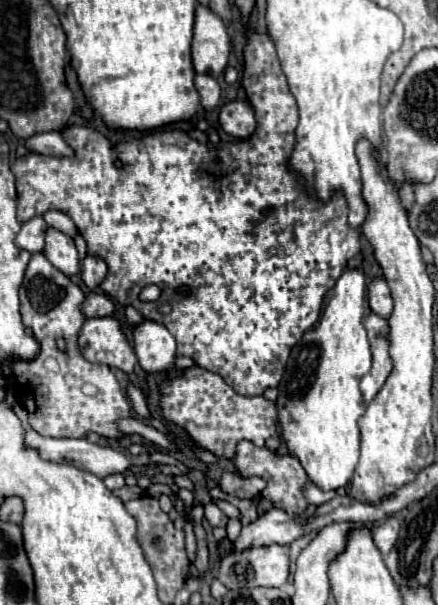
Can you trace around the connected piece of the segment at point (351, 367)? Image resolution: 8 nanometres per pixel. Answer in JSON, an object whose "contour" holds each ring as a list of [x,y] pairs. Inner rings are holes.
{"contour":[[[344,270],[338,278],[336,286],[326,292],[324,310],[320,316],[320,324],[312,326],[304,332],[304,346],[294,346],[290,354],[290,362],[278,384],[278,422],[282,428],[282,438],[290,450],[290,454],[298,456],[302,462],[308,478],[320,490],[336,490],[346,486],[352,480],[354,468],[360,456],[360,430],[358,418],[366,412],[366,402],[358,388],[358,382],[364,374],[370,372],[372,354],[366,338],[366,330],[362,326],[364,318],[364,294],[366,294],[366,280],[360,270]]]}

